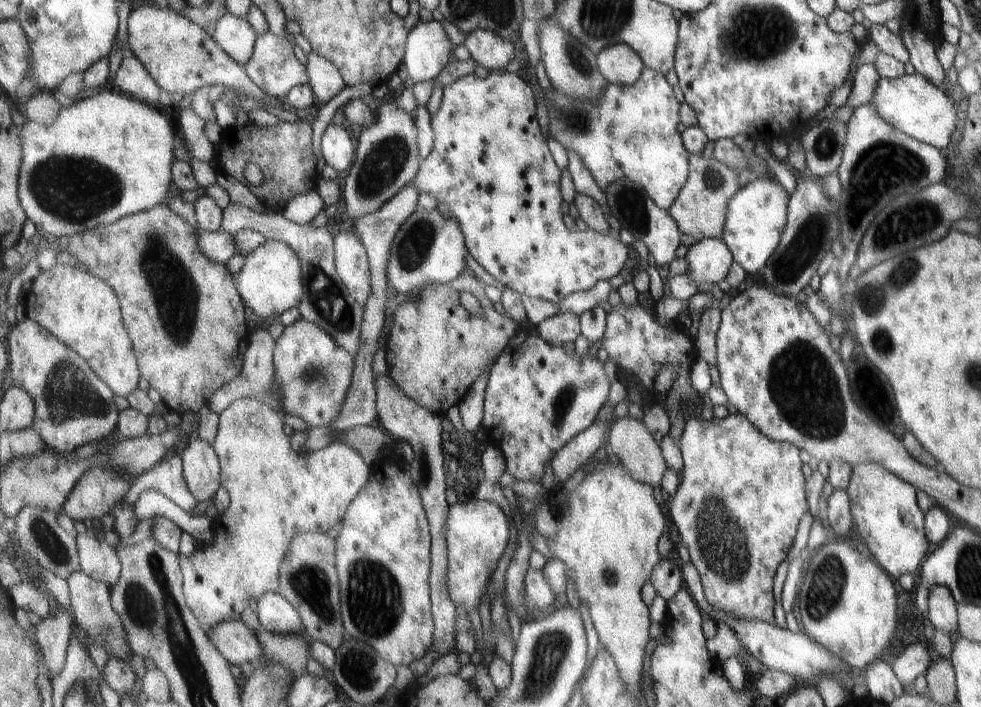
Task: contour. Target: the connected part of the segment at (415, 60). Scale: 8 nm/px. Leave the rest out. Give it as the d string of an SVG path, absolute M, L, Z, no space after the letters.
M442 19L419 22L407 38L402 69L414 83L431 82L449 64L449 54L453 54L454 48Z

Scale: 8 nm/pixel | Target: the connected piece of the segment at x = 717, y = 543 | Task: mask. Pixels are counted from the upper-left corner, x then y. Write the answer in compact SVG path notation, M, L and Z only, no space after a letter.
M740 413L728 414L725 418L702 420L698 416L690 416L687 422L687 428L683 432L679 449L684 459L684 470L681 477L681 485L670 507L671 517L676 525L683 543L686 545L690 554L690 561L695 566L701 579L701 589L705 595L705 601L714 611L721 610L723 614L729 614L737 620L759 620L769 625L775 625L773 617L773 594L772 581L773 574L777 566L785 560L787 550L793 550L795 530L799 524L799 518L807 512L805 504L804 478L799 472L802 463L798 456L798 450L793 444L781 444L781 442L771 442L761 432L758 432L753 425L747 421L745 416Z

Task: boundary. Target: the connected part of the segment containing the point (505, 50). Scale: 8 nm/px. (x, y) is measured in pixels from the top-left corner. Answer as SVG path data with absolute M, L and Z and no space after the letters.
M479 29L468 35L464 45L471 58L480 66L486 67L489 72L503 71L512 58L515 58L516 45L511 40Z

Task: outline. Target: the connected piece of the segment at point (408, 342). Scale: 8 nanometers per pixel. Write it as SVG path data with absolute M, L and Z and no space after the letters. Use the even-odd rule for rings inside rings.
M468 271L465 276L458 277L449 284L425 288L413 301L401 300L402 304L393 313L395 322L386 344L390 376L409 398L439 416L445 416L449 408L461 403L471 386L495 364L511 338L522 329L514 320L495 310L494 302L487 298L484 286L481 279ZM461 292L468 292L479 301L483 309L480 316L473 316L469 310L465 310L459 300Z

